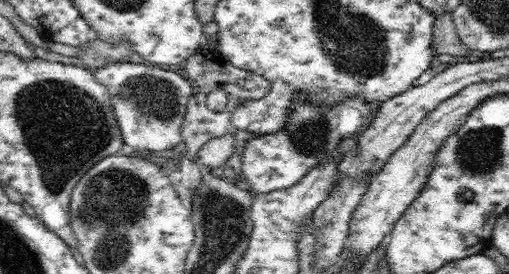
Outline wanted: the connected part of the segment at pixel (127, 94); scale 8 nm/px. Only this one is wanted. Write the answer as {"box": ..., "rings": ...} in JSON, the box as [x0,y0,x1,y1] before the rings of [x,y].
{"box":[93,63,195,151],"rings":[[[110,63],[93,74],[108,89],[124,144],[139,151],[171,151],[182,142],[181,128],[195,89],[186,77],[157,64]]]}

